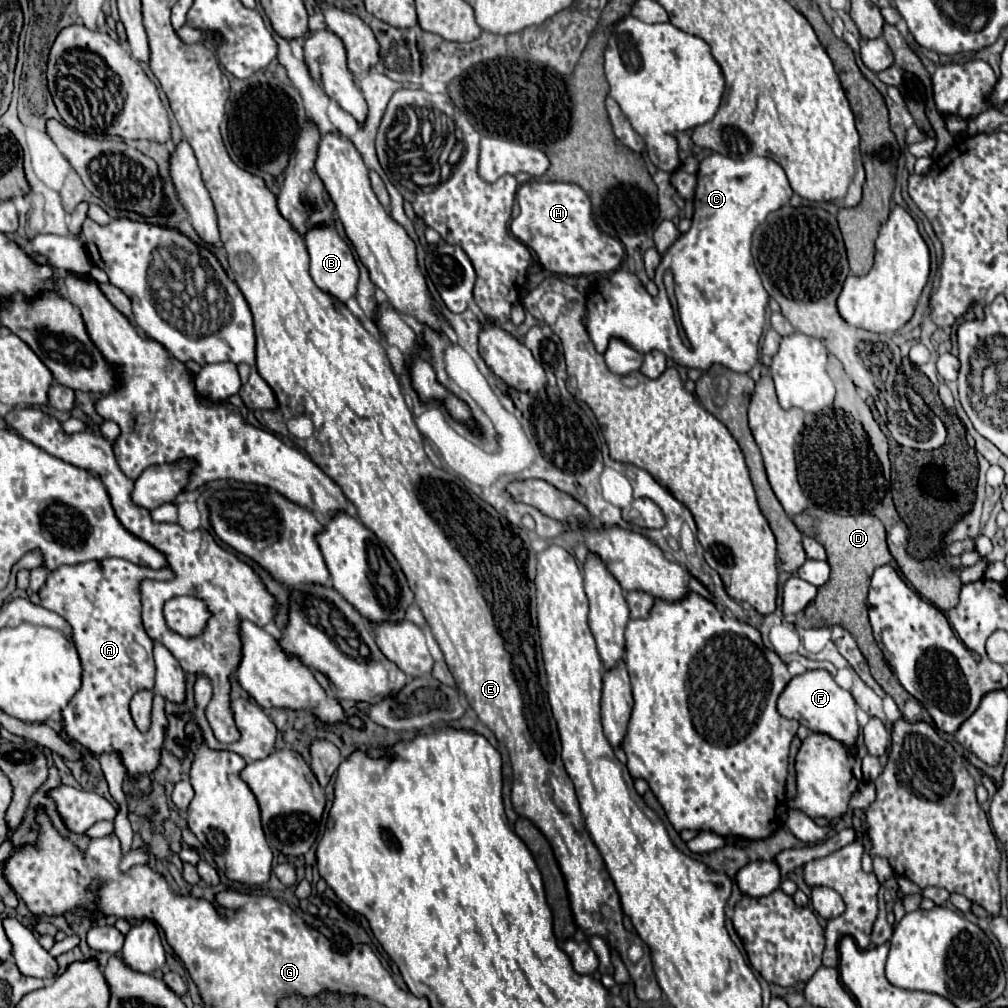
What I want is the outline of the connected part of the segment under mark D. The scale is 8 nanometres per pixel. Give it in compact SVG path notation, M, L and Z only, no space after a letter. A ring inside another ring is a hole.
M808 512L794 518L794 522L798 524L798 528L804 534L814 536L816 540L830 540L830 544L824 544L828 558L840 560L840 566L836 566L836 564L830 566L832 568L830 580L818 588L818 596L814 600L814 608L816 608L814 622L824 622L826 626L836 624L836 626L846 628L856 638L860 652L868 660L868 666L870 666L874 680L884 688L884 692L888 696L894 698L898 708L904 708L904 704L908 700L908 692L902 688L902 684L898 682L898 678L890 670L888 662L884 660L882 650L874 642L872 628L868 622L868 608L866 608L866 596L868 596L872 572L884 564L890 564L896 568L896 562L894 562L894 558L886 546L884 524L872 514L860 514L856 518L854 516L840 516L840 520L836 520L836 516L834 516L834 522L830 518L832 516L826 516L826 514L822 518L814 518Z

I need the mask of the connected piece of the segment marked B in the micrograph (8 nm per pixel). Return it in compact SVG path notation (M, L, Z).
M316 224L304 234L304 242L310 252L310 274L316 286L328 292L330 296L336 296L342 302L352 298L356 294L356 284L358 284L358 266L348 244L338 236L336 228L332 224Z

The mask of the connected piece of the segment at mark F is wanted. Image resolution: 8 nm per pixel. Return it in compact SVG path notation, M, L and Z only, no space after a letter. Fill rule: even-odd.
M806 670L804 674L794 676L778 698L778 712L784 718L794 718L812 732L830 734L836 740L842 740L846 746L854 746L858 736L856 722L856 702L852 694L840 688L828 670Z

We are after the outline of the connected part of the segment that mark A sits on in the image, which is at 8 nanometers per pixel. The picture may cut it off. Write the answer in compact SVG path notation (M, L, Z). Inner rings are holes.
M104 558L96 562L86 562L78 566L60 566L54 572L48 572L48 580L44 588L40 590L40 604L56 614L60 614L74 632L74 644L80 654L80 662L84 668L82 674L82 688L78 694L70 700L70 704L60 712L60 720L64 726L64 732L68 738L88 752L100 756L102 752L118 752L122 756L122 764L126 768L128 778L136 780L142 774L152 774L160 764L160 752L164 746L166 736L166 700L158 694L154 694L152 702L152 726L148 732L140 732L134 724L134 718L130 714L130 700L140 690L152 690L154 688L154 642L146 634L142 622L140 622L140 610L138 610L138 582L144 578L156 578L156 580L172 580L174 572L170 568L152 570L144 566L136 566L122 558ZM134 648L142 648L146 652L146 658L138 658L134 654Z

